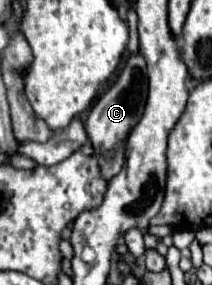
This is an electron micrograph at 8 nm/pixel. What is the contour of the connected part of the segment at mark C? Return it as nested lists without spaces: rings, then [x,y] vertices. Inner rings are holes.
[[[141,53],[129,55],[125,67],[117,75],[117,81],[105,91],[97,103],[91,107],[89,117],[85,121],[87,135],[93,143],[93,149],[99,157],[99,167],[105,179],[111,179],[121,171],[123,161],[125,161],[125,139],[129,137],[129,131],[137,125],[137,119],[141,119],[143,109],[145,109],[145,99],[147,99],[147,69],[145,69],[145,59]]]

